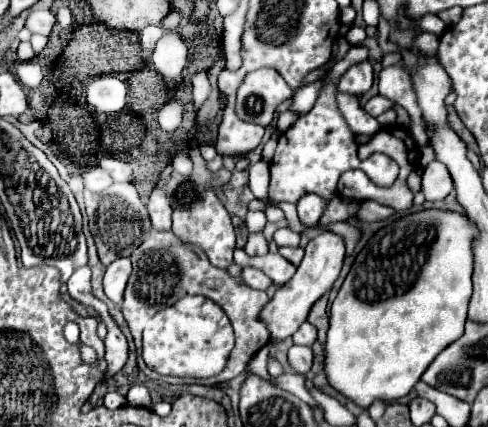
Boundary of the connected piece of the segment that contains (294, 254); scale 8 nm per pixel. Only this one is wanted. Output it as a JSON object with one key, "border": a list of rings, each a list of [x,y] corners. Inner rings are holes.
{"border":[[[282,246],[282,248],[278,248],[278,252],[286,258],[286,260],[290,260],[292,264],[300,264],[302,262],[302,256],[304,256],[304,250],[298,246],[298,248],[288,248],[288,246]]]}

